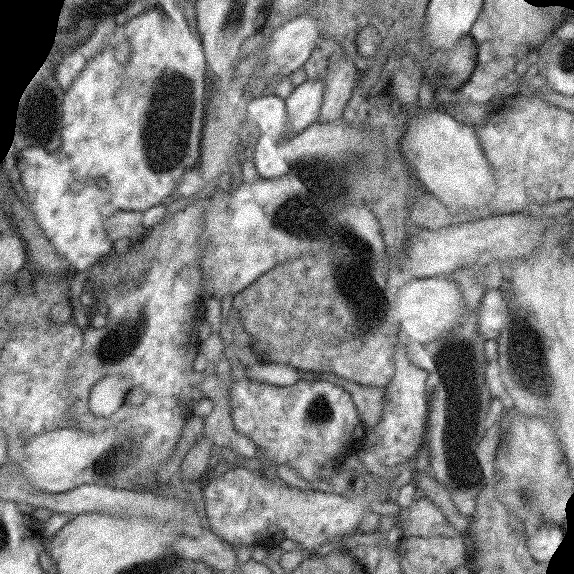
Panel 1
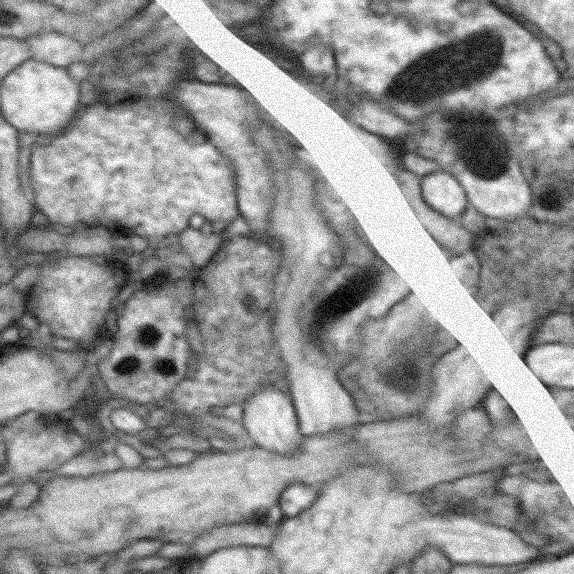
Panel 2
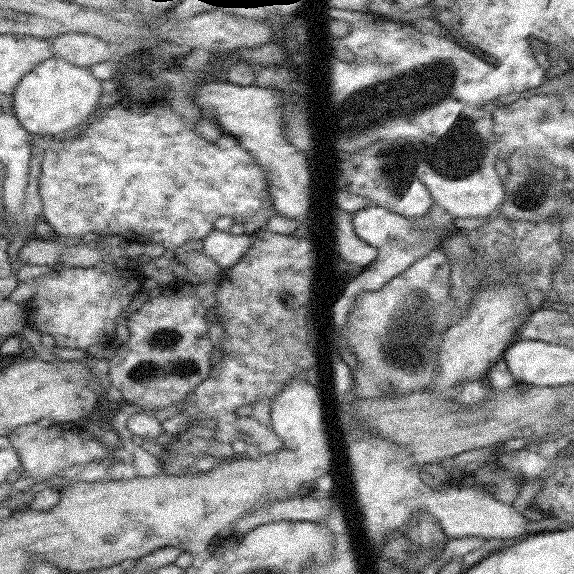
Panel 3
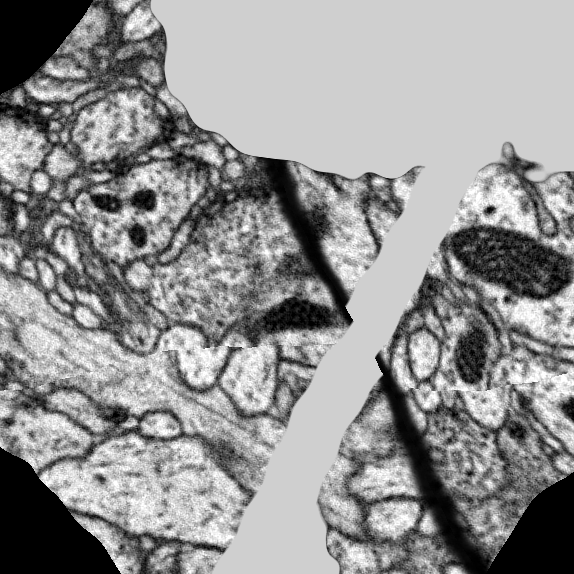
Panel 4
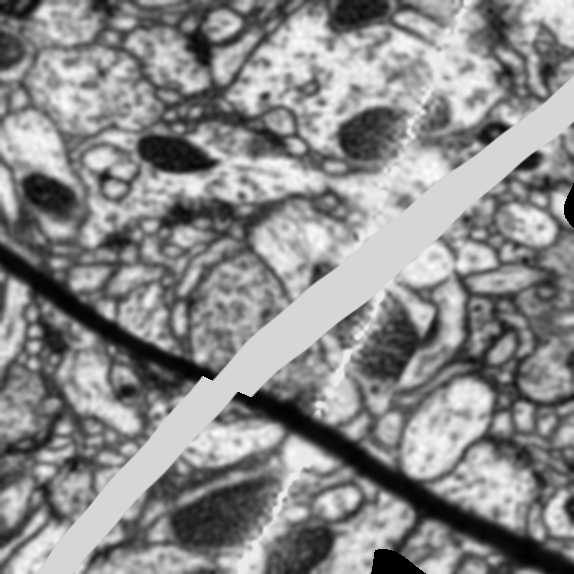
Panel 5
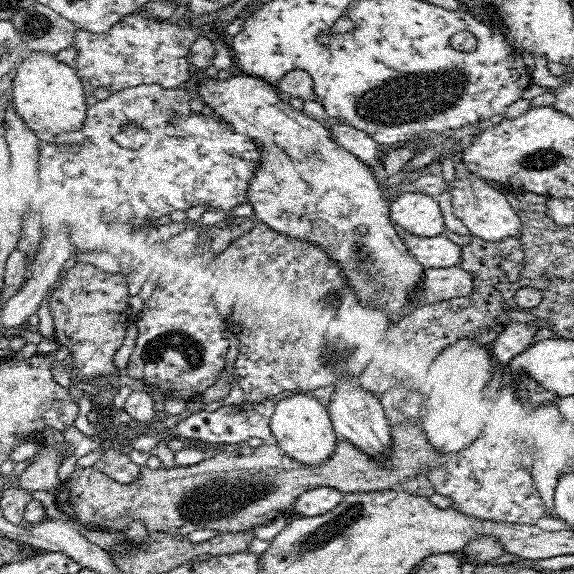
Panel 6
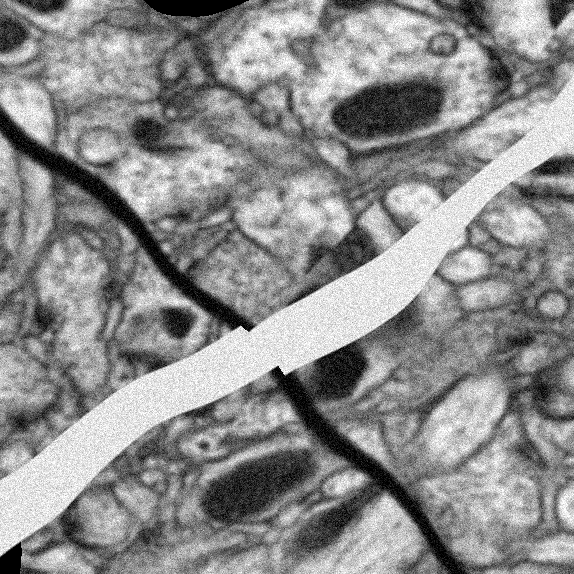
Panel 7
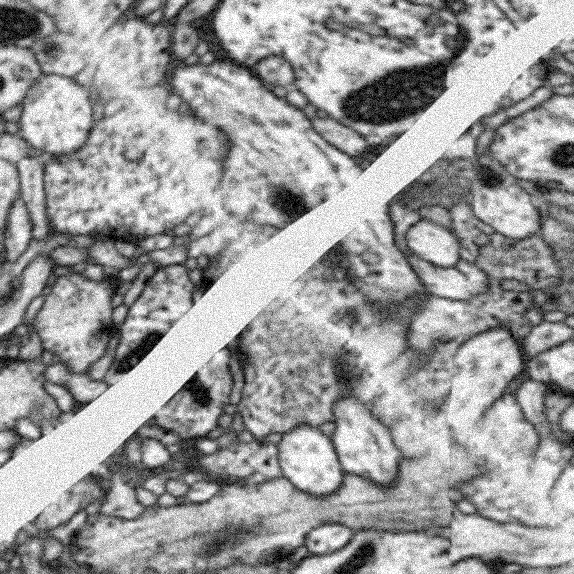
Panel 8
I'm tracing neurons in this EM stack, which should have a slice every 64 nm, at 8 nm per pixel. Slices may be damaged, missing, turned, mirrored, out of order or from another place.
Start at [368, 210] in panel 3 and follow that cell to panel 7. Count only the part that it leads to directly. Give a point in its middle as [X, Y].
[416, 203]

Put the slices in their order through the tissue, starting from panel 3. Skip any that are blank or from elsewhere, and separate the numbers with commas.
3, 2, 4, 8, 6, 7, 1, 5

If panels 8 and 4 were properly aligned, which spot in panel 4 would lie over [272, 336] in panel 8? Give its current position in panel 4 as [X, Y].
[231, 244]

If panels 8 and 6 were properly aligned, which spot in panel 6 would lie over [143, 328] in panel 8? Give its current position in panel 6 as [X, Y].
[161, 322]

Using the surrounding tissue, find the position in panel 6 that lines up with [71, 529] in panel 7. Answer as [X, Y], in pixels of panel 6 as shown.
[65, 505]

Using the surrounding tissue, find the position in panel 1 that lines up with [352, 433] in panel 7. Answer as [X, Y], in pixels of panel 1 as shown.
[414, 253]

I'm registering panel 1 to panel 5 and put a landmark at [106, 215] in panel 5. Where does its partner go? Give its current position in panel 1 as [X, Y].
[156, 413]

